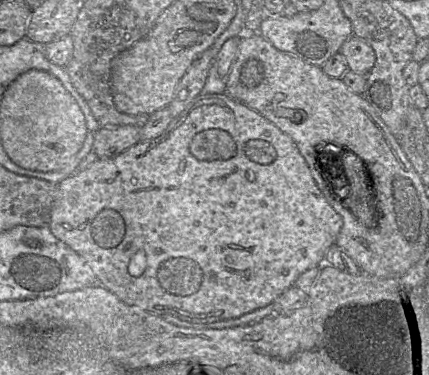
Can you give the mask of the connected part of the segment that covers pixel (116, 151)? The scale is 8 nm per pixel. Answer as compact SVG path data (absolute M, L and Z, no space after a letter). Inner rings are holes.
M132 125L101 127L94 133L92 151L99 159L115 157L141 141L140 129Z

